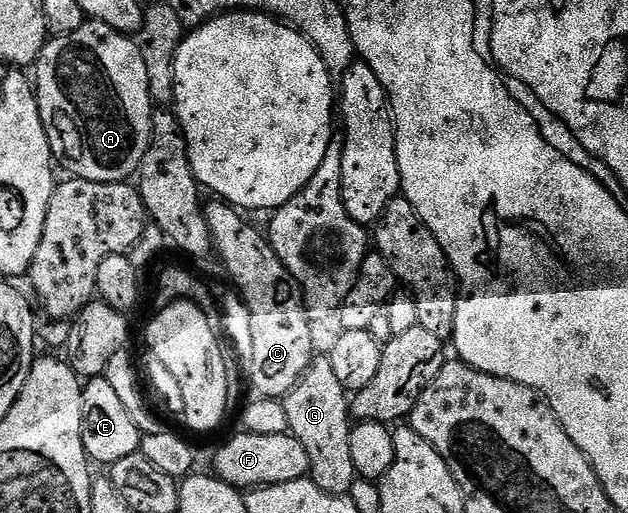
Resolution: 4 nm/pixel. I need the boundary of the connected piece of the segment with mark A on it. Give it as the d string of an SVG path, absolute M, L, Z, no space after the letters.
M85 21L81 27L74 29L74 33L49 38L48 42L44 44L40 58L34 64L34 70L36 70L36 75L34 74L36 100L53 156L59 162L61 159L62 162L68 163L69 169L72 170L69 172L77 179L85 179L95 183L122 183L131 180L139 172L140 163L146 157L146 149L152 140L152 112L154 110L150 81L146 77L146 61L142 61L139 42L133 36L123 35L118 29L105 23Z

